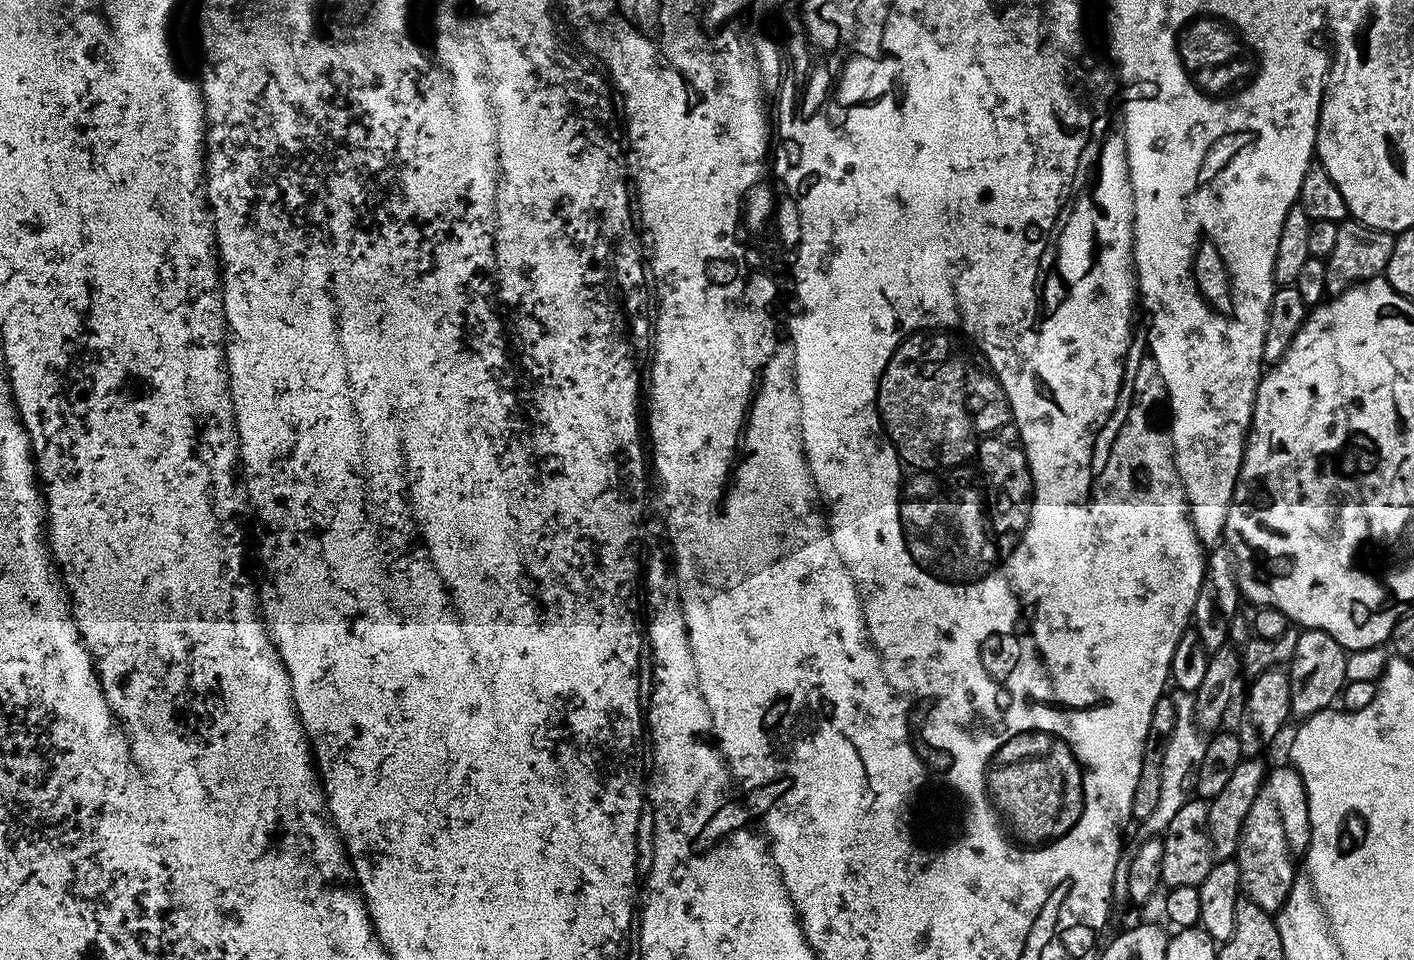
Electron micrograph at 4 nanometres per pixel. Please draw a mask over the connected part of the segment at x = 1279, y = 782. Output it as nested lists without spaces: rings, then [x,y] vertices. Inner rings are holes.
[[[1291,766],[1276,768],[1273,772],[1271,769],[1258,790],[1258,798],[1254,798],[1254,806],[1248,808],[1246,818],[1242,818],[1242,827],[1238,829],[1235,862],[1241,893],[1258,902],[1262,910],[1279,913],[1296,881],[1298,865],[1308,849],[1309,838],[1310,814],[1302,778]]]

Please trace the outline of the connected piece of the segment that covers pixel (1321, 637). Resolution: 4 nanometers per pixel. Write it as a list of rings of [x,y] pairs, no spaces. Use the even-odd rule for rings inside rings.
[[[1317,628],[1301,631],[1294,646],[1294,654],[1286,668],[1290,682],[1292,716],[1307,718],[1315,712],[1331,709],[1337,703],[1346,683],[1346,653],[1344,648]]]

